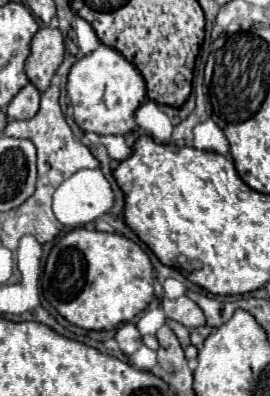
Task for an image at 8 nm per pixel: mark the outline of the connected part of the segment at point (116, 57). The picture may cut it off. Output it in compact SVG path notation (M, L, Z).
M99 45L91 55L75 61L67 77L67 97L73 107L75 123L83 131L97 135L125 135L137 127L135 111L147 99L145 81L121 53L107 45Z

